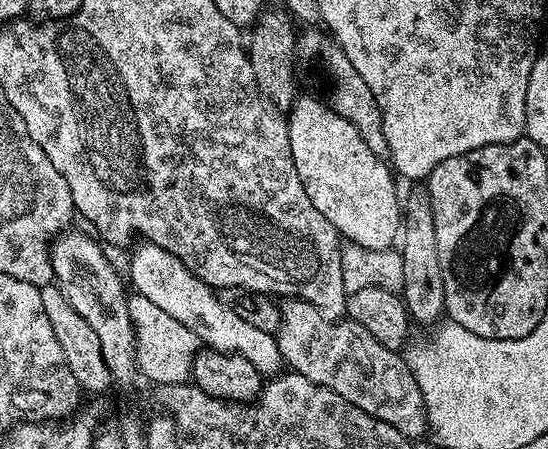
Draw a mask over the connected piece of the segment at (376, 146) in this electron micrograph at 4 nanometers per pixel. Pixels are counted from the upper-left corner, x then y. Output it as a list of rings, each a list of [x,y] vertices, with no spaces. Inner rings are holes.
[[[308,28],[302,34],[302,46],[308,50],[313,50],[320,57],[320,66],[324,69],[324,74],[328,77],[328,86],[332,91],[329,92],[327,101],[330,103],[332,110],[338,112],[338,116],[342,116],[342,120],[350,120],[350,124],[354,124],[354,128],[358,128],[358,136],[362,136],[362,140],[366,140],[366,148],[370,148],[370,152],[384,156],[387,155],[388,145],[386,144],[386,136],[382,132],[382,118],[377,101],[374,100],[374,92],[370,92],[370,88],[366,84],[366,80],[362,80],[362,76],[355,70],[354,64],[350,64],[350,59],[346,57],[346,52],[342,52],[342,48],[336,43],[335,38],[331,34],[320,28]]]

